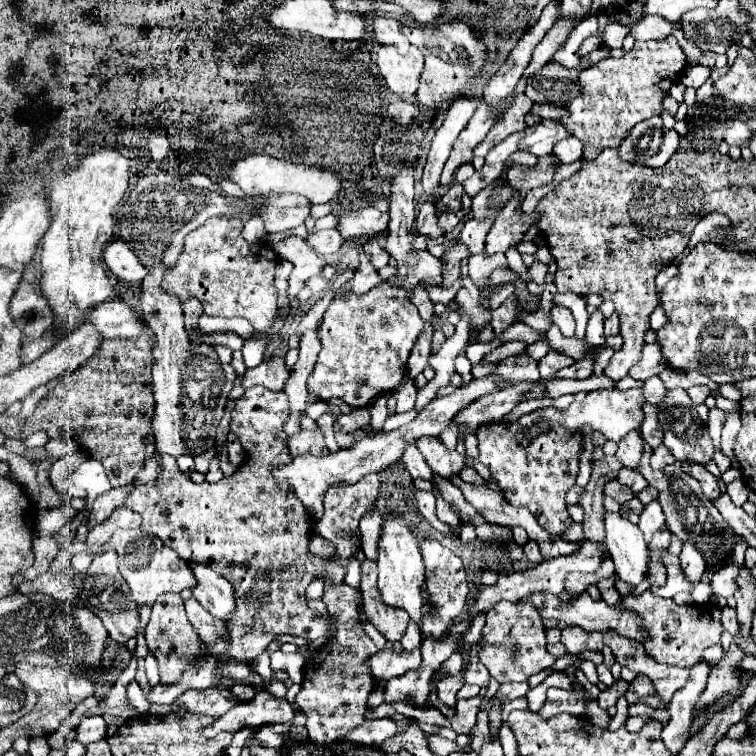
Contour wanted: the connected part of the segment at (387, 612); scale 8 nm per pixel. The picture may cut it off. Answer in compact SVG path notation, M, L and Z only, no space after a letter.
M364 561L362 565L362 599L364 599L364 613L368 617L368 621L392 643L400 641L402 635L406 633L408 627L408 613L402 609L394 609L382 603L380 599L380 591L376 587L376 563L372 561Z

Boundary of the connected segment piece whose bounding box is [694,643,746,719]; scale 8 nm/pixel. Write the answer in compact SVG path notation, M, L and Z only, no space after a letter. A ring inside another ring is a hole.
M732 643L722 661L710 671L708 685L698 699L698 707L694 707L694 717L702 717L702 713L716 703L720 695L736 695L742 689L742 669L738 667L744 659L744 651Z

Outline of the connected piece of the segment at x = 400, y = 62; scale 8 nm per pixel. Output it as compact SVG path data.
M380 47L378 51L378 67L388 87L400 95L414 95L418 87L418 77L422 73L424 57L416 49L410 55L402 57L394 47Z

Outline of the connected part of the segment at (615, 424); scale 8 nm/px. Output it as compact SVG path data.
M601 389L588 393L582 402L574 401L564 411L548 407L524 415L512 425L482 425L476 431L480 461L490 469L508 503L528 507L548 533L558 535L572 525L566 509L566 491L576 483L583 428L589 426L618 443L628 431L640 429L644 403L644 389Z

